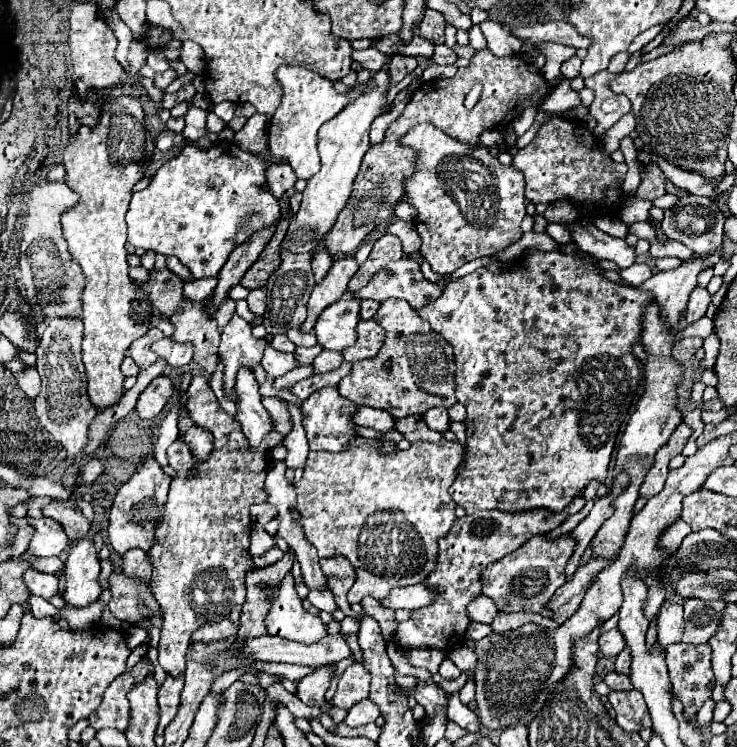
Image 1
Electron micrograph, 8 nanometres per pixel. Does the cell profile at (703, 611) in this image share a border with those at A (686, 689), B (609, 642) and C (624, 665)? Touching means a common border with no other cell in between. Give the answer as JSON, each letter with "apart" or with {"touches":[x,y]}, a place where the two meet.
{"A":{"touches":[693,644]},"B":"apart","C":"apart"}

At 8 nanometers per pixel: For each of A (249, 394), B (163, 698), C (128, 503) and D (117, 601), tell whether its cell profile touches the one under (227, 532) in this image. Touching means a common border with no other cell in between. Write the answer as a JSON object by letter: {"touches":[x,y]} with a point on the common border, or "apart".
{"A":{"touches":[244,433]},"B":{"touches":[174,675]},"C":{"touches":[165,500]},"D":{"touches":[154,597]}}

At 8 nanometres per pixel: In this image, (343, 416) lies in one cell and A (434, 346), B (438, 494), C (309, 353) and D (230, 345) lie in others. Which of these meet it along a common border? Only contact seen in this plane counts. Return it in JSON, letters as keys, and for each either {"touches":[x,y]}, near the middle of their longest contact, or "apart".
{"A":{"touches":[345,397]},"B":{"touches":[334,451]},"C":"apart","D":"apart"}

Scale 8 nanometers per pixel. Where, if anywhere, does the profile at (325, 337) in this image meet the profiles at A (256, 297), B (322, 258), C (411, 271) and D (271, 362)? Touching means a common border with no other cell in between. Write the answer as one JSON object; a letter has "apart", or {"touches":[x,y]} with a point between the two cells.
{"A":"apart","B":"apart","C":{"touches":[354,297]},"D":"apart"}

